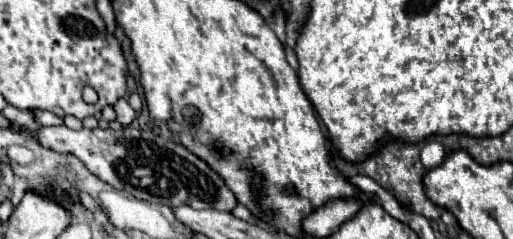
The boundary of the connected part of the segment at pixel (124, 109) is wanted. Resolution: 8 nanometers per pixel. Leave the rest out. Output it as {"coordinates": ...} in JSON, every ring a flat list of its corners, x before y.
{"coordinates":[[120,99,120,101,114,105,114,109,116,109,116,115,118,115,120,125,124,125,124,127,128,127,128,125,136,119,136,113,134,113,134,109,128,105,126,99]]}

